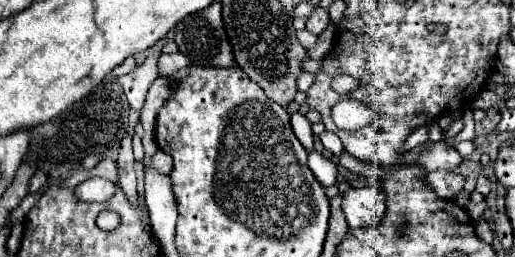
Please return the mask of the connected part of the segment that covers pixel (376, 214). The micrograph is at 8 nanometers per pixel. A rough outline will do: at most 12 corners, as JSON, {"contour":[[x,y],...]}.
{"contour":[[380,185],[344,193],[342,211],[352,229],[374,227],[386,215]]}

